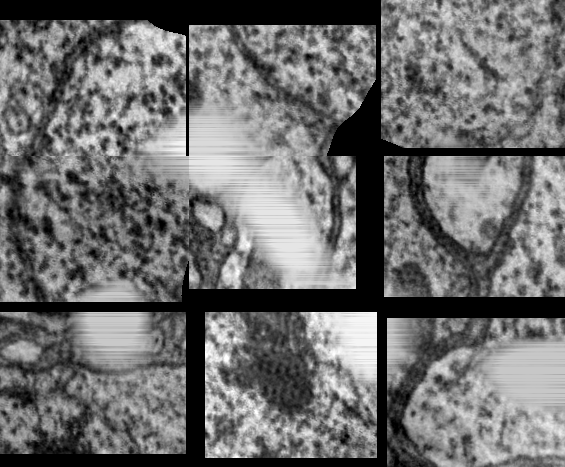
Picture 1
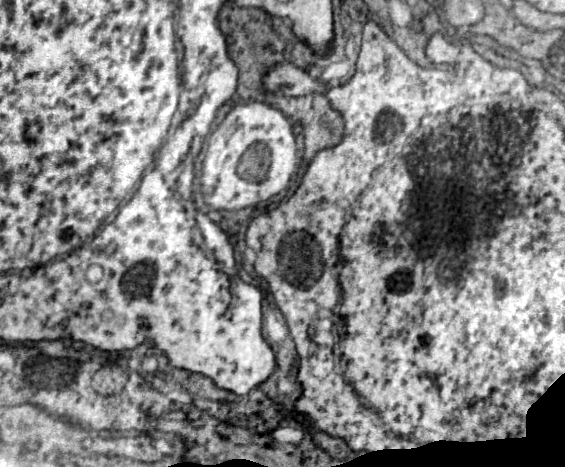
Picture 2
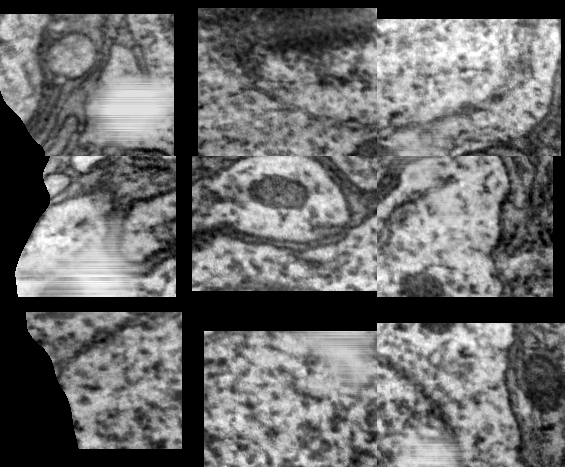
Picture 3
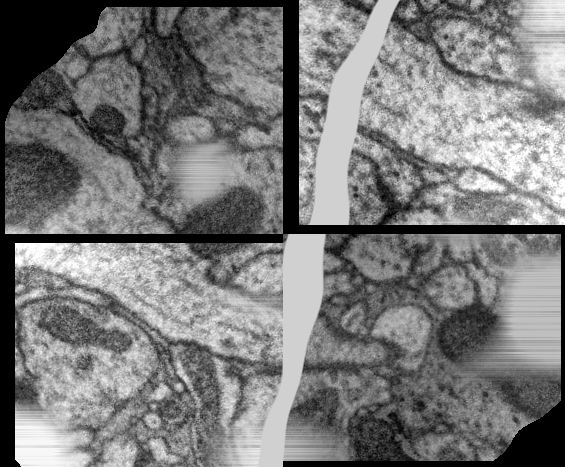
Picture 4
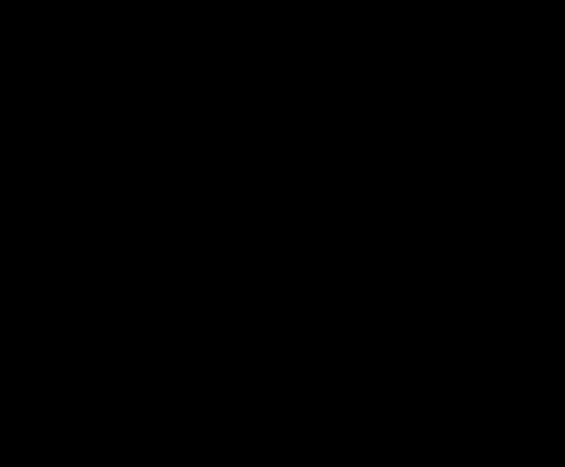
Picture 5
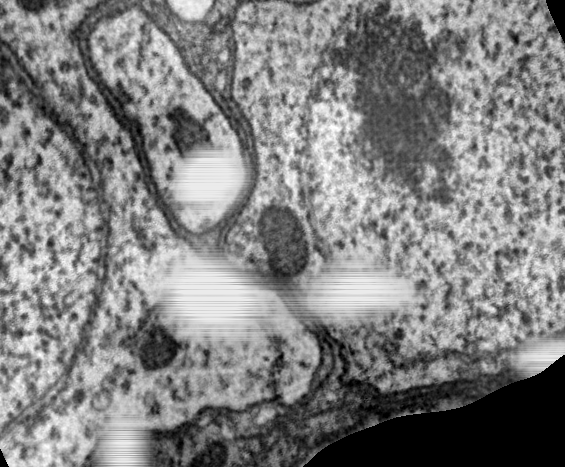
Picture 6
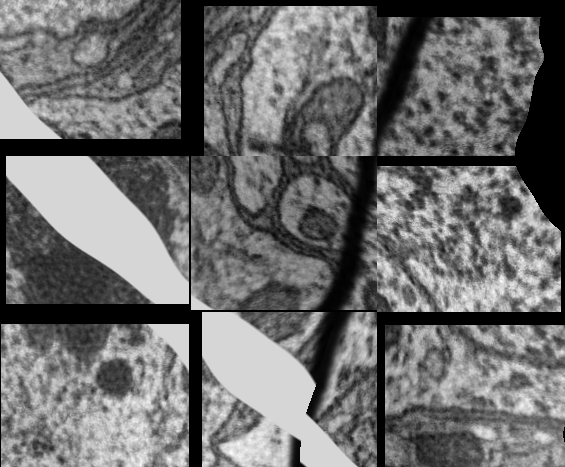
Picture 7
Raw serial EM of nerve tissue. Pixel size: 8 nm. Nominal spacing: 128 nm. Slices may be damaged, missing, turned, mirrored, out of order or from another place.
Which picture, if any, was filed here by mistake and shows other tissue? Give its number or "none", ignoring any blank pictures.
4

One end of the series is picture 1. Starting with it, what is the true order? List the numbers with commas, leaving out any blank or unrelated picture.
1, 6, 3, 2, 7

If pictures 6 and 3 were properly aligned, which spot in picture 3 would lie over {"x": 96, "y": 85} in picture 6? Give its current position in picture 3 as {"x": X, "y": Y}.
{"x": 159, "y": 273}

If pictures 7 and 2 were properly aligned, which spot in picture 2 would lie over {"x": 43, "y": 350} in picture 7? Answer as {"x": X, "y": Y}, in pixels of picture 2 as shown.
{"x": 472, "y": 262}

